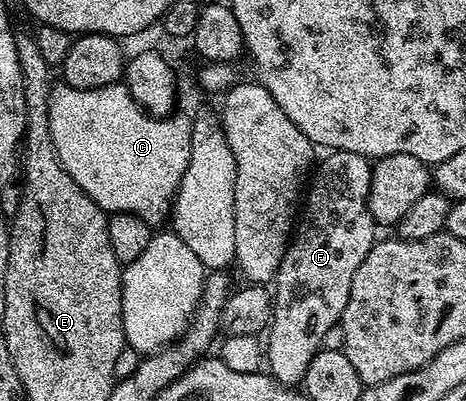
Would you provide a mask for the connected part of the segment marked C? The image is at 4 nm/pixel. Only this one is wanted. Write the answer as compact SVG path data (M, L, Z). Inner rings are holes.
M65 84L50 87L48 124L58 162L80 184L84 193L105 210L107 215L135 214L151 224L165 223L172 209L174 194L178 190L188 156L192 152L191 118L179 112L169 117L155 118L147 114L130 95L125 84L104 88L72 88Z

